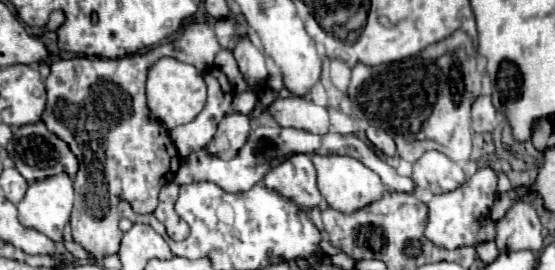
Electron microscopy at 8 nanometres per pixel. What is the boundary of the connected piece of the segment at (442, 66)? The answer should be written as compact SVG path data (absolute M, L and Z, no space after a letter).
M456 30L452 36L448 36L442 42L436 42L422 50L420 54L392 62L382 66L366 66L358 64L352 68L352 80L348 86L348 96L358 104L358 108L364 112L366 120L388 132L398 146L398 156L416 162L424 150L440 150L454 162L462 162L470 158L472 150L472 118L470 108L474 100L480 96L480 80L482 74L476 70L476 50L472 46L472 40L464 30Z

